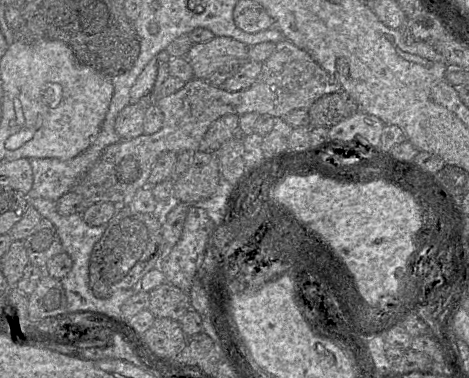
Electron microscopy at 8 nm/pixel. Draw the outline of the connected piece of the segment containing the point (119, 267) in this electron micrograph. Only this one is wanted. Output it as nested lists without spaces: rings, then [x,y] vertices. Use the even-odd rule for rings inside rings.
[[[118,205],[114,217],[95,244],[89,265],[89,287],[97,298],[105,299],[117,291],[137,289],[140,280],[150,270],[158,267],[167,253],[167,243],[162,236],[162,217],[138,213],[125,205]]]

